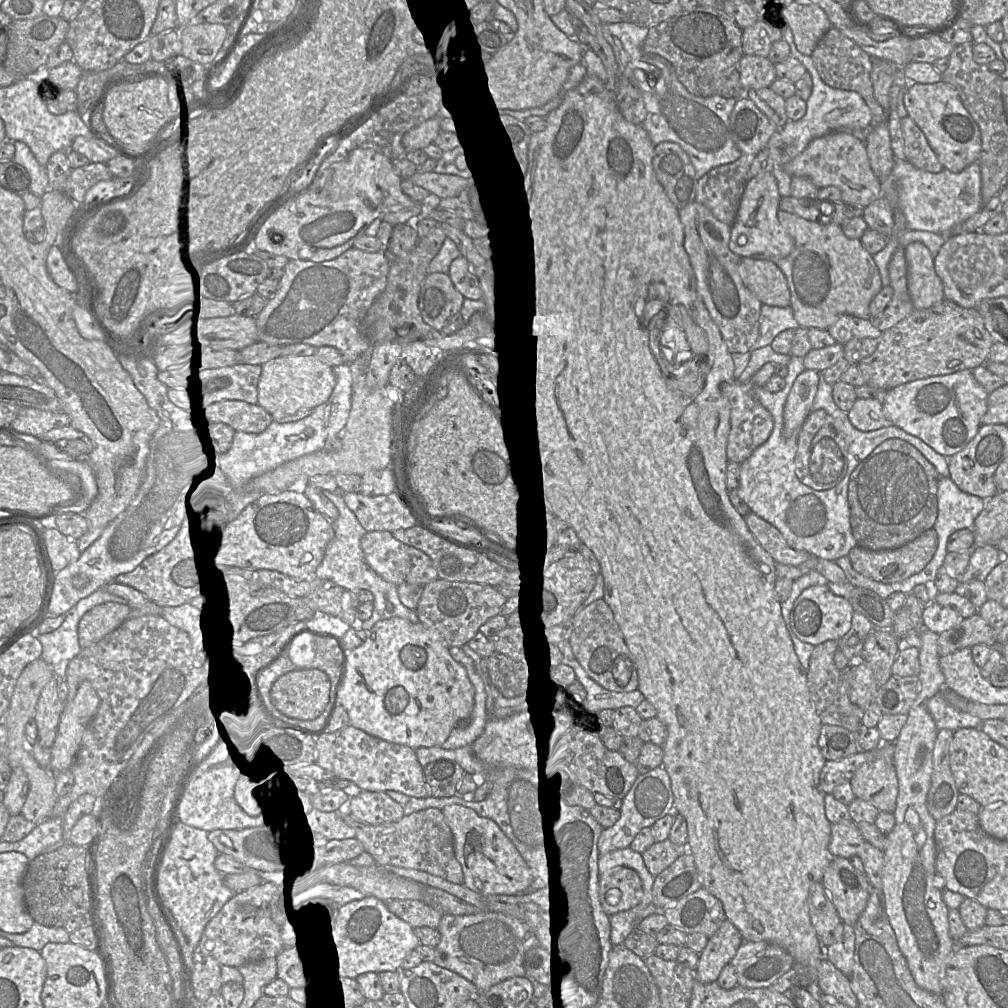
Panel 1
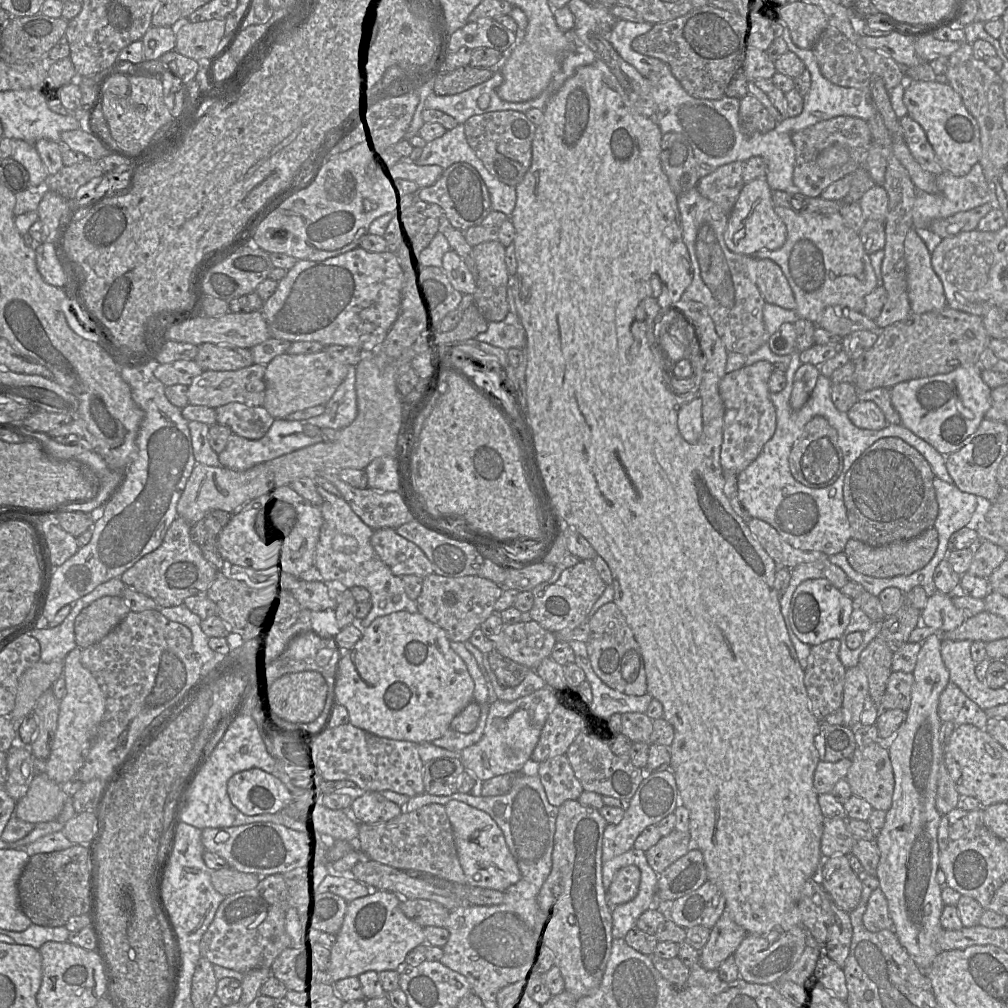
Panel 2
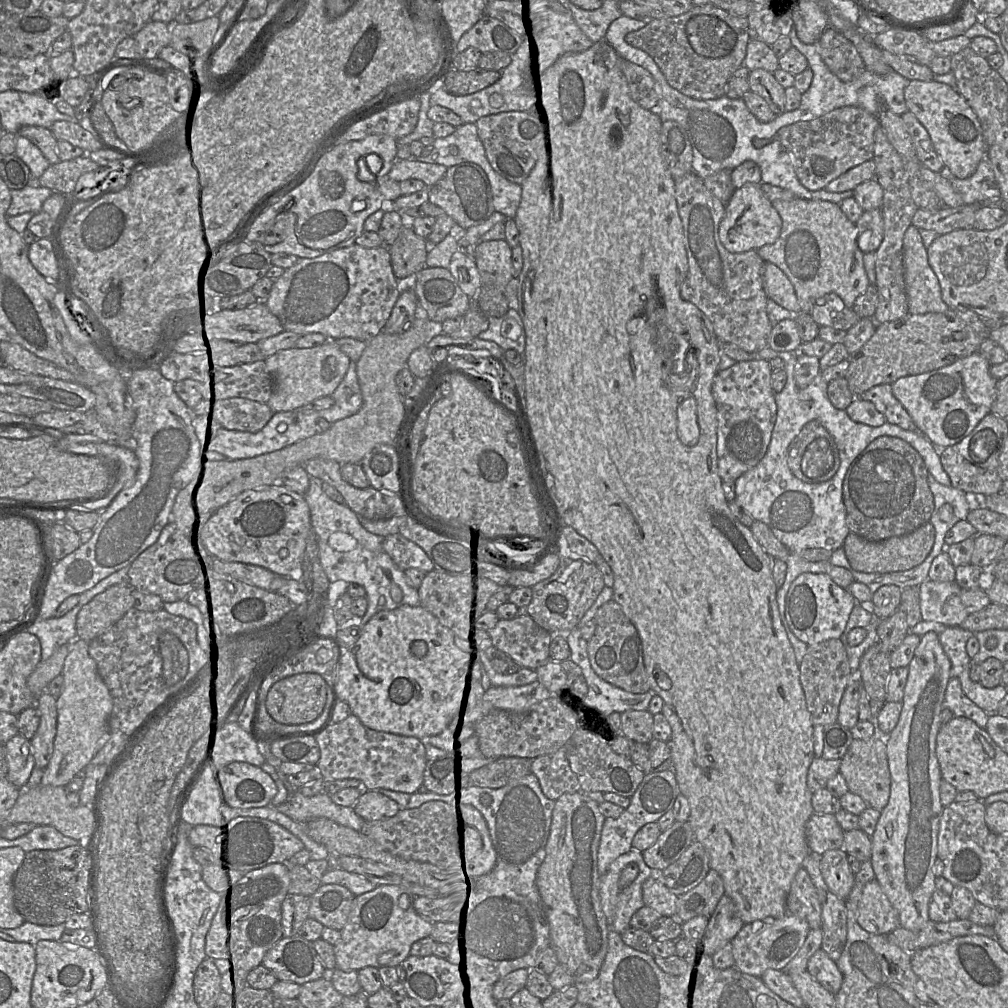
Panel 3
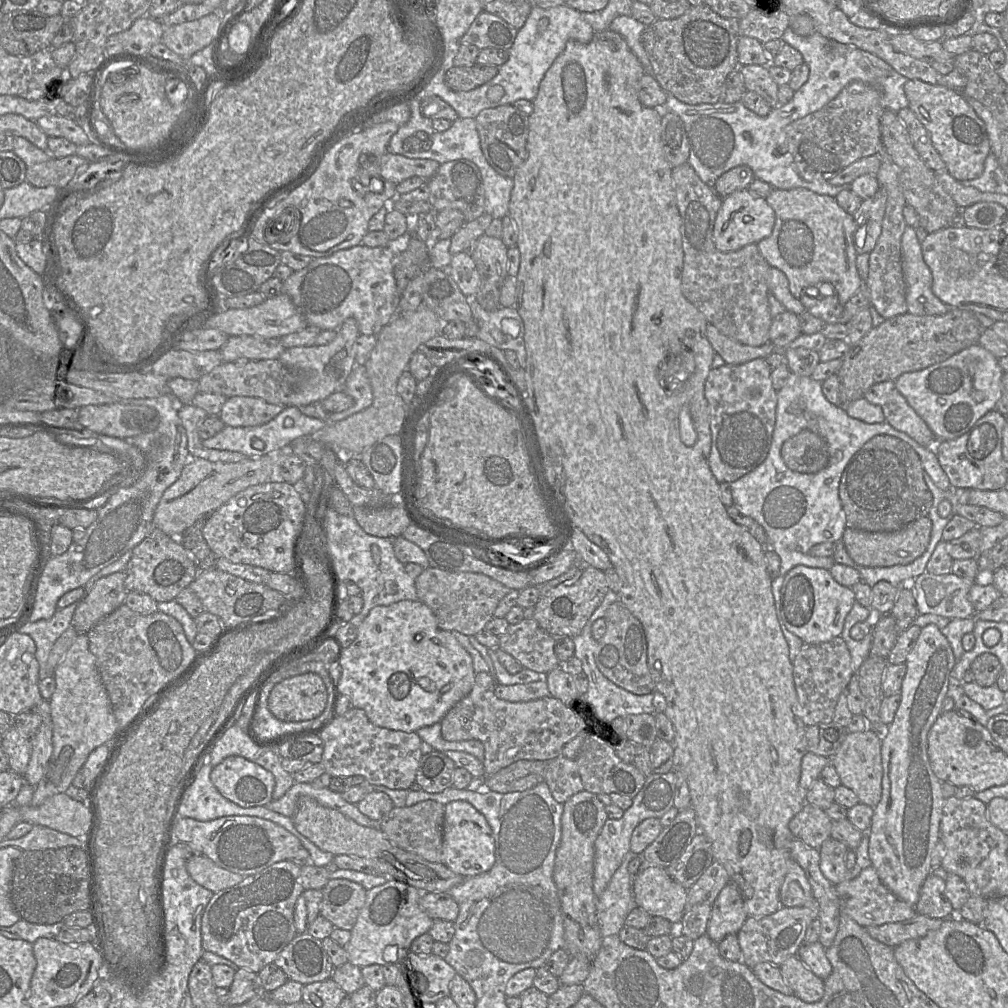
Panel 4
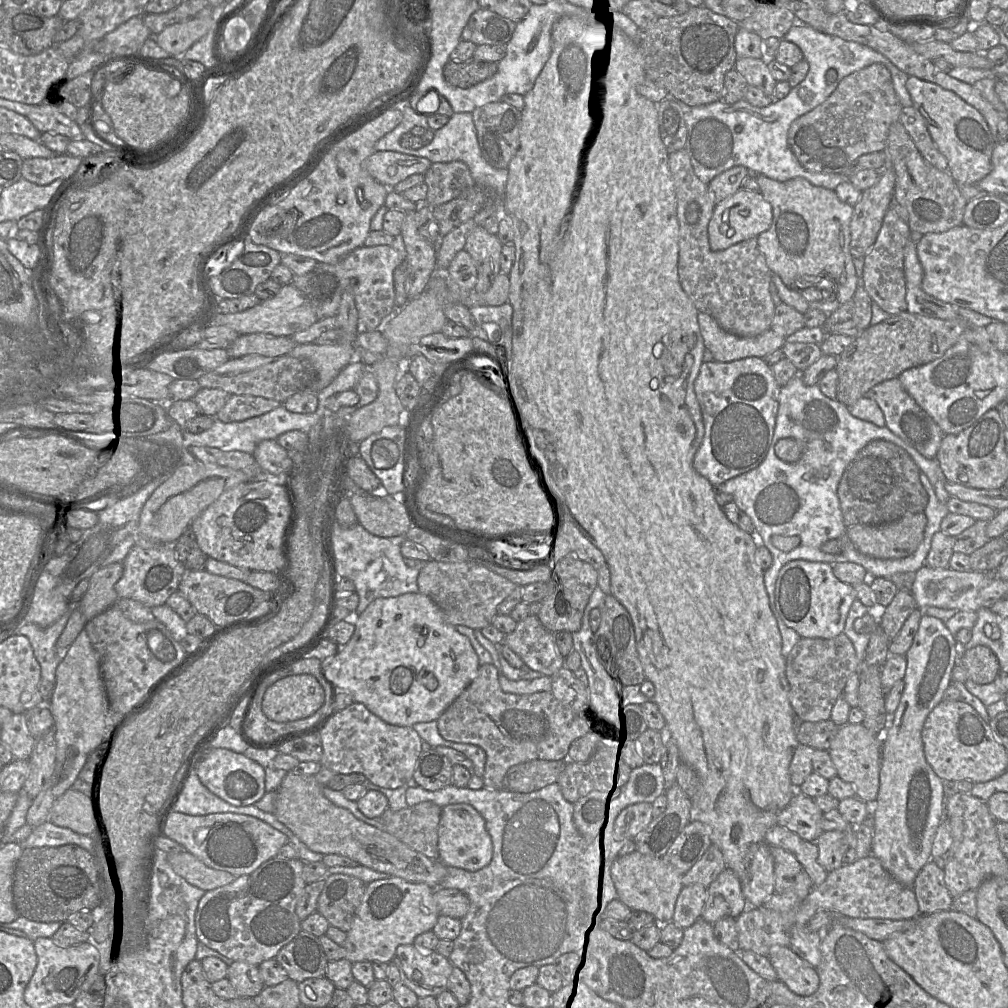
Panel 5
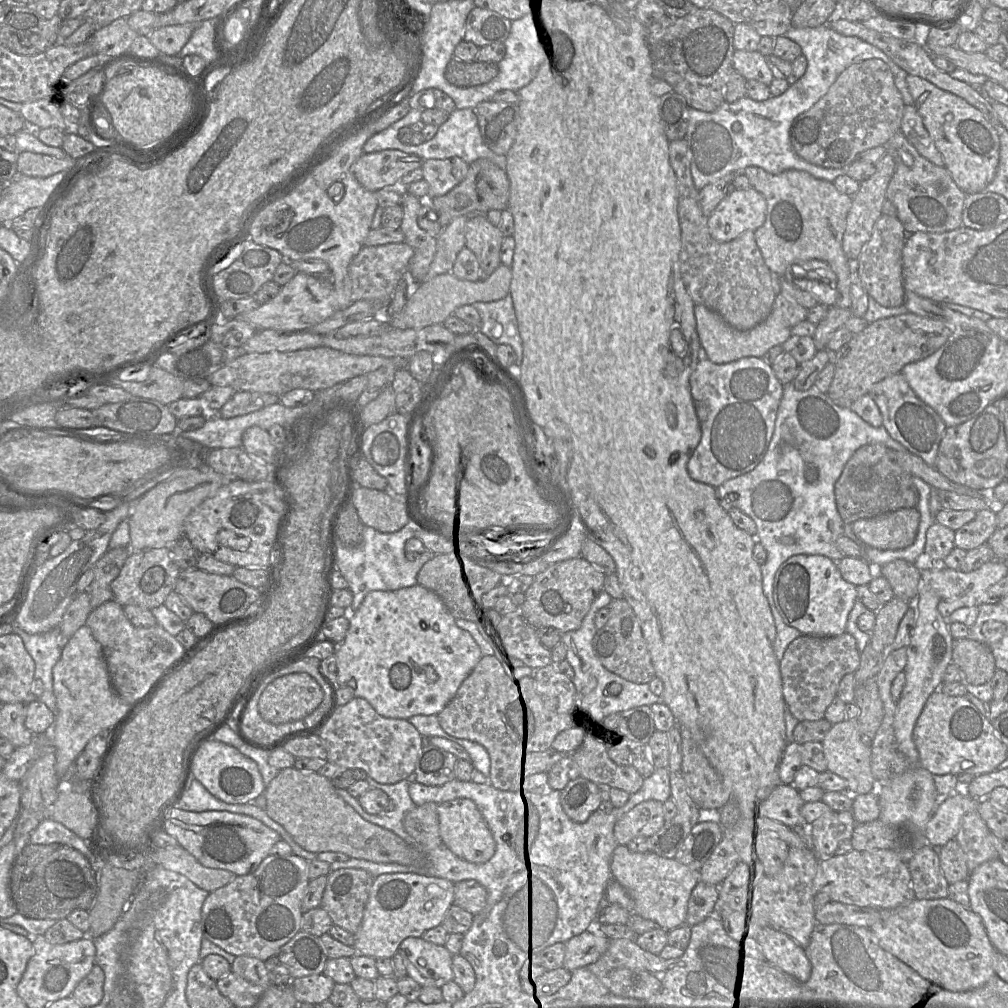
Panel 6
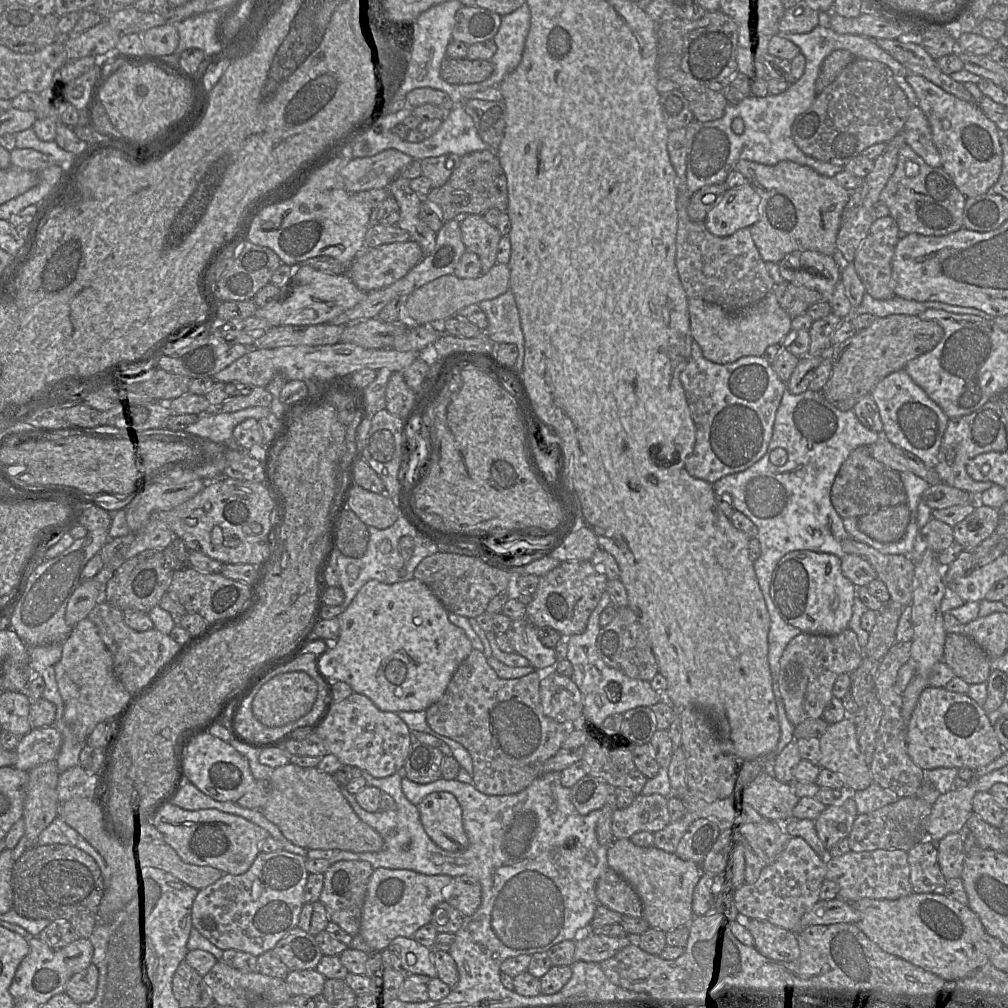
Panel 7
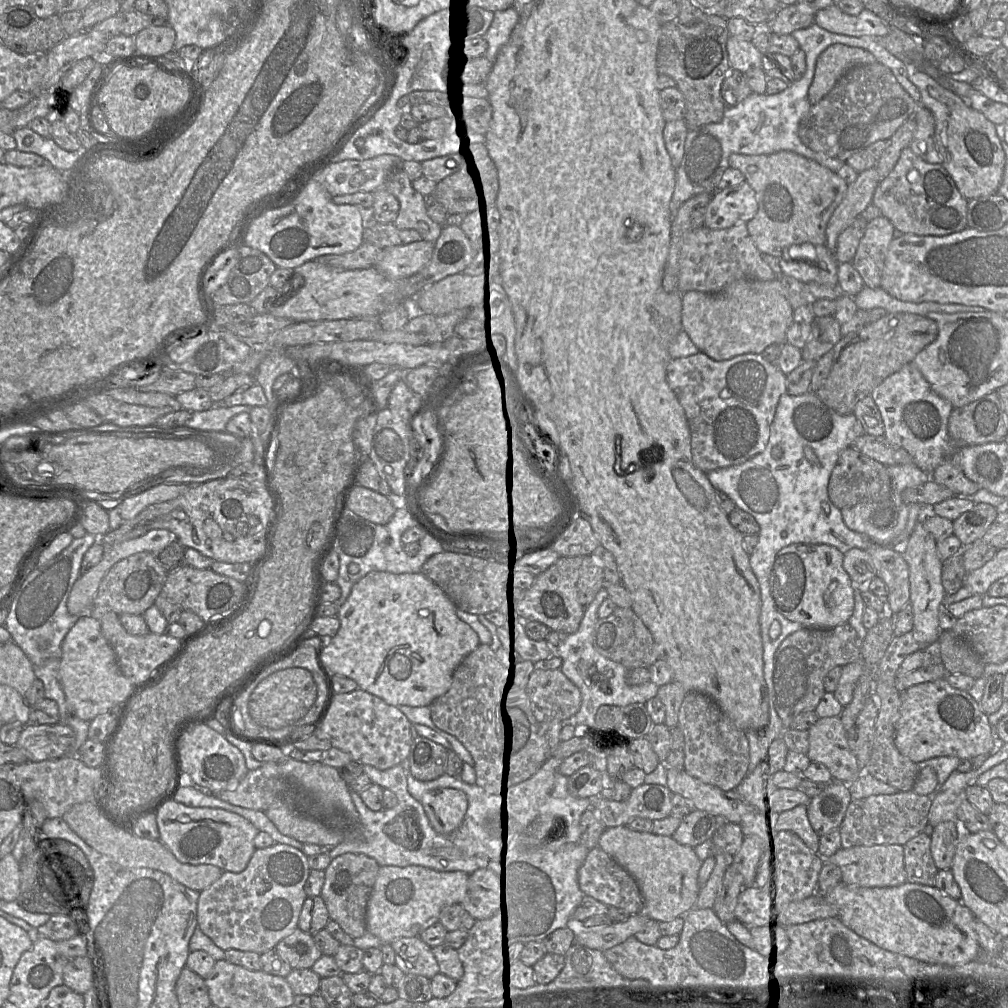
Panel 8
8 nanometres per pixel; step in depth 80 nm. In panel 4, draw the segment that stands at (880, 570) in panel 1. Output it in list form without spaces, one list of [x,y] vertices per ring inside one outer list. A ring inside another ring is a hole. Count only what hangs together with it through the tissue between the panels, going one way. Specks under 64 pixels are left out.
[[[923,517],[896,532],[867,532],[846,527],[843,542],[848,555],[864,567],[891,567],[906,565],[920,557],[927,549],[932,531],[932,521]]]

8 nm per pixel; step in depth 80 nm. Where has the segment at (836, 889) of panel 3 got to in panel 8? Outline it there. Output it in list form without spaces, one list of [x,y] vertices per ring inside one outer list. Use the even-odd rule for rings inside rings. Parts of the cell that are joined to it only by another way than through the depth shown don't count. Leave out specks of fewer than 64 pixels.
[[[835,781],[828,783],[808,805],[808,818],[815,832],[822,836],[840,828],[847,808],[851,802],[847,783]]]

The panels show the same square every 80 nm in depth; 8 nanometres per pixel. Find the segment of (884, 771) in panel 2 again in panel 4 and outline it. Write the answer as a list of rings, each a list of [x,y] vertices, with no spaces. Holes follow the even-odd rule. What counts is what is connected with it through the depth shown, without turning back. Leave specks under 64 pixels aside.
[[[870,729],[864,732],[849,732],[837,753],[831,758],[842,785],[851,789],[860,802],[875,808],[882,796],[882,740],[883,735]]]

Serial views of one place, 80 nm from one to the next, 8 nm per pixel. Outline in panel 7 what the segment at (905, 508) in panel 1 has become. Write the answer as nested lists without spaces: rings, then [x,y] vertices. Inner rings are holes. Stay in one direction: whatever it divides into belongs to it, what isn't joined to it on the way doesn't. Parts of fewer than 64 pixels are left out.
[[[869,446],[854,449],[842,463],[831,488],[832,505],[842,519],[860,518],[883,508],[902,505],[907,496],[900,472],[892,470],[876,460]]]

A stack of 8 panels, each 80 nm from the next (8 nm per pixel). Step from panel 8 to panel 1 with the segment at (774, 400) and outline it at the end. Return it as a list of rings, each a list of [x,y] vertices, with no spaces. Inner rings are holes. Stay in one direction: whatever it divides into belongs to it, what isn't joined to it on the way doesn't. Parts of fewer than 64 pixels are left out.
[[[766,363],[754,374],[750,382],[740,382],[738,379],[733,379],[732,381],[721,384],[721,392],[729,401],[731,407],[730,431],[726,449],[728,462],[741,464],[748,459],[759,446],[764,444],[771,435],[774,428],[773,417],[755,397],[754,388],[764,387],[773,376],[774,371],[775,364]]]

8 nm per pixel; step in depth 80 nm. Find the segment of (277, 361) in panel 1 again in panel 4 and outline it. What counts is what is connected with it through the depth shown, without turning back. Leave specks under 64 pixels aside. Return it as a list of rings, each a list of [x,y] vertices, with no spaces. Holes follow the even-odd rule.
[[[350,317],[336,330],[336,337],[329,344],[285,349],[278,360],[295,372],[298,377],[298,386],[288,397],[288,406],[299,408],[321,402],[334,392],[344,389],[347,377],[355,366],[354,343],[359,335],[357,321]]]

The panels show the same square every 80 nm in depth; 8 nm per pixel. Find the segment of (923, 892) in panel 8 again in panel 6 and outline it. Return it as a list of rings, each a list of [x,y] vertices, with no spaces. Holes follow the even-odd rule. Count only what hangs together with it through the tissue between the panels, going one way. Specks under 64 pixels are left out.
[[[914,899],[910,903],[894,908],[879,910],[879,919],[870,928],[879,946],[904,962],[921,977],[945,991],[967,991],[983,986],[995,973],[992,945],[980,916],[971,909],[949,899]]]

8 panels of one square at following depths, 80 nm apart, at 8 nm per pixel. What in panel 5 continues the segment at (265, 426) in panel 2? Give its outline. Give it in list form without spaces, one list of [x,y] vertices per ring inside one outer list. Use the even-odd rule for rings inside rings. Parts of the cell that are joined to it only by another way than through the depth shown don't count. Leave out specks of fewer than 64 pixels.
[[[231,395],[224,407],[215,416],[225,422],[238,422],[268,413],[282,403],[251,395]]]

